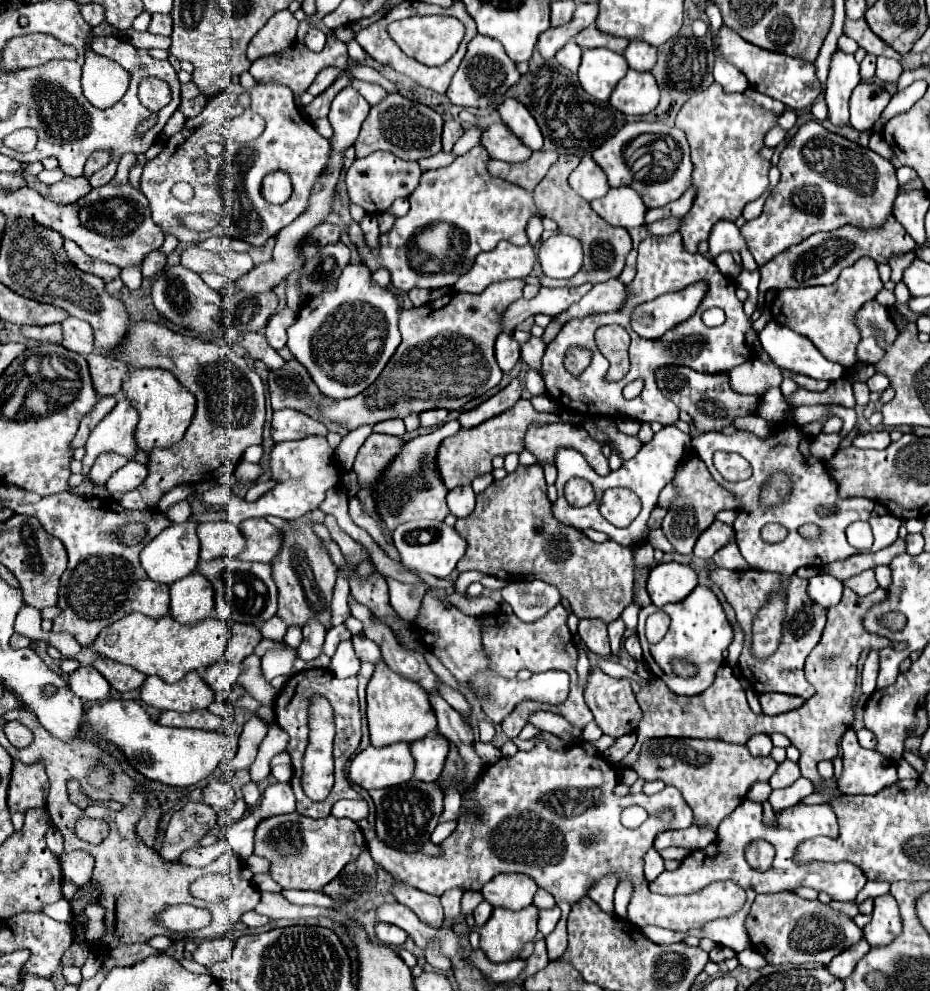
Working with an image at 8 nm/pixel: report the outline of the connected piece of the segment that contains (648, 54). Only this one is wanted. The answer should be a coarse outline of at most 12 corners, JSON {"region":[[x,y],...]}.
{"region":[[631,41],[623,55],[635,71],[651,71],[657,49]]}

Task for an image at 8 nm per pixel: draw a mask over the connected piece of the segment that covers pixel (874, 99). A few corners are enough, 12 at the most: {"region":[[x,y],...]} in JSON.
{"region":[[875,81],[851,93],[851,125],[869,131],[891,95]]}

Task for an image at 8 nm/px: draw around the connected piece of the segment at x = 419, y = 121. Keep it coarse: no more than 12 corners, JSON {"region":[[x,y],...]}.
{"region":[[397,93],[371,107],[353,147],[405,161],[441,151],[439,113]]}

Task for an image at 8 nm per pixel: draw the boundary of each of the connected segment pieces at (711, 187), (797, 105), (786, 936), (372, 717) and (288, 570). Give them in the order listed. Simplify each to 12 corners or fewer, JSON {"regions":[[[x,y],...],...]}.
{"regions":[[[713,83],[685,131],[697,197],[689,253],[769,185],[759,157],[777,115]],[[727,25],[715,49],[755,91],[793,111],[819,95],[815,65],[761,49]],[[795,893],[745,919],[769,963],[823,963],[863,939],[847,915]],[[381,659],[367,685],[371,745],[437,729],[429,693]],[[309,523],[285,529],[273,561],[277,615],[331,629],[337,567]]]}

